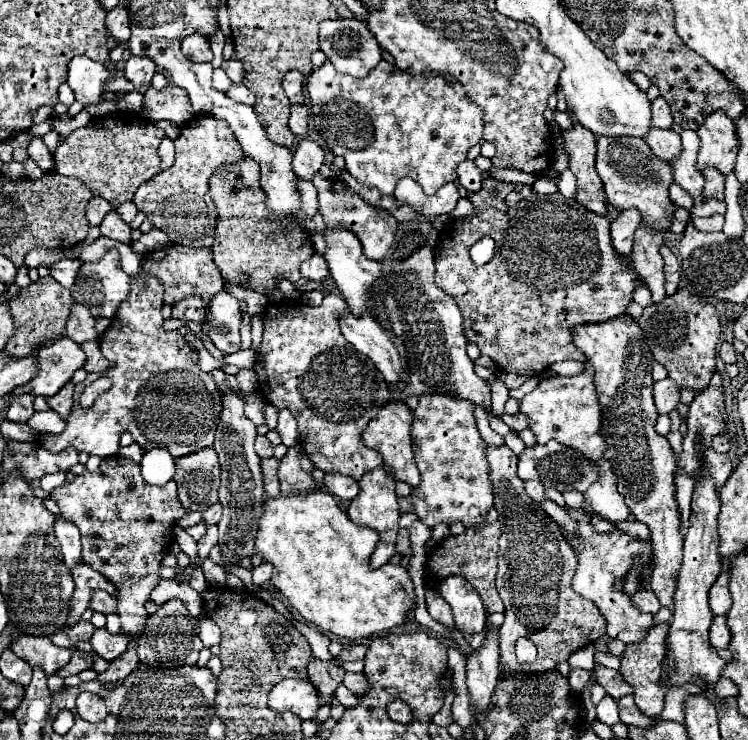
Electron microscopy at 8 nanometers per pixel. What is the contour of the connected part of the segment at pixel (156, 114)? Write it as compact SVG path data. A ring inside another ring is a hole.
M148 85L148 91L142 101L142 119L156 123L160 119L168 119L174 123L186 123L194 117L192 105L188 105L188 93L176 85L168 85L158 91Z

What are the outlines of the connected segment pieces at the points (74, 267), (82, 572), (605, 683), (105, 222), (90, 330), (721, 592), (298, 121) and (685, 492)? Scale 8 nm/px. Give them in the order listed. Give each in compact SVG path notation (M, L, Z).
M62 259L62 261L58 261L56 265L50 267L50 275L60 285L64 285L66 289L70 289L70 285L76 281L76 273L80 271L80 265L82 265L80 259Z
M80 561L80 565L72 567L72 577L76 583L76 591L70 603L70 615L68 615L68 625L74 625L76 621L81 620L81 616L88 609L88 599L94 589L104 589L108 593L116 593L116 587L104 579L100 573L96 573L90 565Z
M594 663L594 675L596 675L596 681L606 689L606 693L614 699L620 699L624 695L630 695L632 693L632 687L624 681L624 677L620 675L620 671L614 671L614 669L608 669L604 665L598 665Z
M112 209L104 219L102 219L102 225L100 225L100 231L102 235L110 237L110 239L116 239L120 243L130 243L130 227L128 223L118 215L116 209Z
M72 303L72 309L70 309L70 317L68 317L68 325L66 325L64 335L68 335L76 343L86 343L90 339L96 339L94 321L96 319L88 313L88 309L84 309L84 305Z
M722 571L720 577L716 579L716 583L710 589L710 609L716 615L726 615L728 609L732 607L732 599L730 599L730 591L728 591L728 579L730 579L730 571Z
M292 105L288 125L296 137L304 137L308 133L308 119L310 119L310 111L306 105Z
M678 467L678 473L674 477L674 485L676 485L676 501L678 501L678 509L680 509L682 527L688 527L690 499L692 499L692 491L694 491L694 479L688 479L688 475Z

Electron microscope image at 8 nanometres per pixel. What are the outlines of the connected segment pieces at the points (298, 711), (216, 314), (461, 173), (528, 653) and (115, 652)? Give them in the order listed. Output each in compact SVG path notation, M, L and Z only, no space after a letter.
M282 679L268 695L268 707L274 711L292 711L300 719L314 719L320 709L320 691L306 679Z
M228 291L216 293L216 297L210 301L210 317L210 339L216 349L220 349L224 355L240 351L240 301Z
M466 159L458 165L458 183L468 191L468 193L476 193L482 189L482 179L484 173L476 167L474 161Z
M520 639L516 643L516 657L520 663L532 663L536 661L536 647L528 639Z
M96 629L92 639L92 649L98 653L98 657L102 659L116 659L118 655L122 655L128 647L128 637L124 637L122 633L108 633L108 629Z

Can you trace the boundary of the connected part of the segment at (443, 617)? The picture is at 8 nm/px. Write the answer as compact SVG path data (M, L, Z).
M426 589L426 605L428 605L428 613L432 615L434 621L438 621L438 623L442 623L446 627L454 627L450 605L440 595Z

